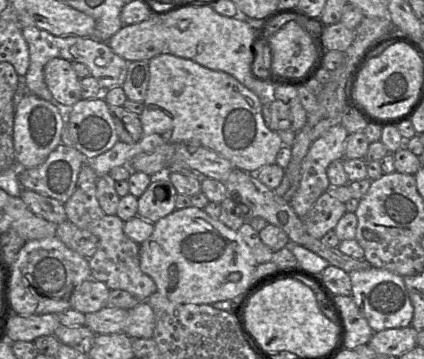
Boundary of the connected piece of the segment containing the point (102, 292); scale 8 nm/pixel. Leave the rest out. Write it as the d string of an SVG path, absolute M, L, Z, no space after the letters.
M92 278L75 288L70 298L71 308L83 314L94 313L107 306L110 289Z

